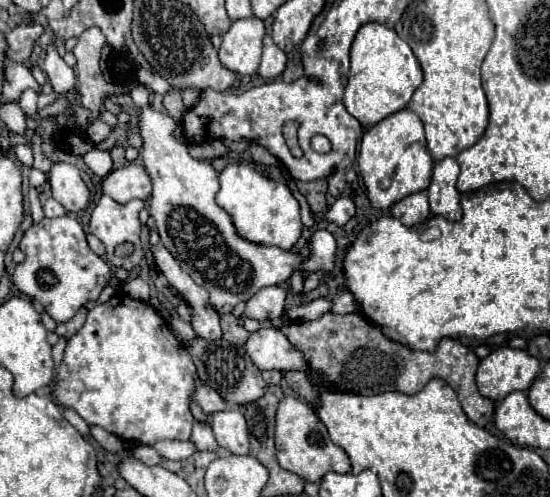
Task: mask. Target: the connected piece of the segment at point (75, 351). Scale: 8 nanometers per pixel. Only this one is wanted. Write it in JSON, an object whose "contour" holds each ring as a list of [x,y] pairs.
{"contour":[[[114,295],[110,301],[90,309],[82,329],[68,339],[50,395],[60,407],[74,409],[88,425],[98,425],[120,439],[140,445],[154,445],[160,439],[188,441],[194,425],[190,413],[190,395],[196,389],[194,373],[196,367],[190,355],[174,333],[166,331],[166,323],[154,307],[144,301],[134,301],[132,297],[128,305],[124,297]]]}

